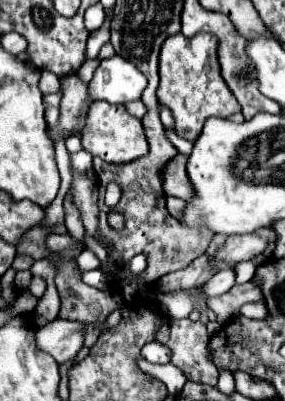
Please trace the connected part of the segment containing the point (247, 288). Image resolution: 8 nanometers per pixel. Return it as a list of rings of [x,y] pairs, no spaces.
[[[251,282],[247,284],[235,284],[229,292],[221,294],[221,296],[211,296],[207,298],[209,308],[217,314],[217,322],[225,324],[233,314],[239,312],[239,308],[247,302],[253,300],[261,300],[261,290],[257,286],[253,286]]]

